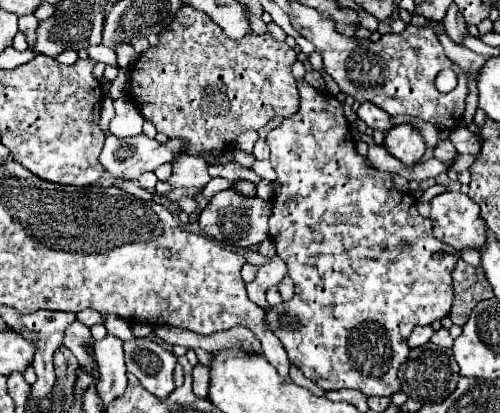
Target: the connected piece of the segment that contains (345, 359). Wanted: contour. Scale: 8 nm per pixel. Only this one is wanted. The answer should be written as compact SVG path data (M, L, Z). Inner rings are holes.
M300 80L298 82L300 90L300 110L294 116L284 118L280 126L268 132L266 142L270 146L270 162L278 174L278 180L274 182L274 198L272 198L272 216L270 216L270 238L274 238L276 244L276 254L294 264L288 264L288 274L294 278L296 284L296 296L290 302L282 302L280 306L274 306L266 312L266 322L270 324L272 332L280 338L284 344L290 364L300 368L306 378L316 382L322 390L342 390L342 388L354 388L364 392L366 396L392 396L394 392L400 390L400 380L398 380L398 370L408 358L408 336L416 326L426 326L436 320L442 320L444 316L450 314L452 308L452 298L454 298L454 288L452 288L452 270L456 266L456 260L460 258L460 252L456 252L452 246L440 242L432 234L432 224L430 218L424 218L416 210L416 200L410 194L402 194L394 188L392 176L384 172L376 172L374 168L368 168L364 164L364 156L360 156L354 150L354 138L350 134L350 126L344 118L342 104L334 96L326 96L324 92L318 92L312 88L308 82ZM442 252L442 258L436 260L434 254Z

